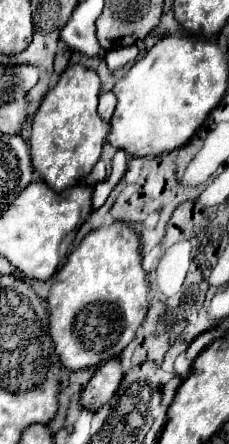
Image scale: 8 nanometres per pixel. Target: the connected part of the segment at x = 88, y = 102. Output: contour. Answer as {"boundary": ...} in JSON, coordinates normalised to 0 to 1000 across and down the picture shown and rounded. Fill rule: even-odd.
{"boundary":[[[349,144],[297,149],[253,189],[192,216],[148,275],[140,275],[140,369],[192,410],[271,432],[279,423],[332,419],[376,401],[402,374],[437,360],[445,329],[472,306],[472,279],[428,261],[428,216],[437,216],[437,176],[410,158],[384,158]]]}

